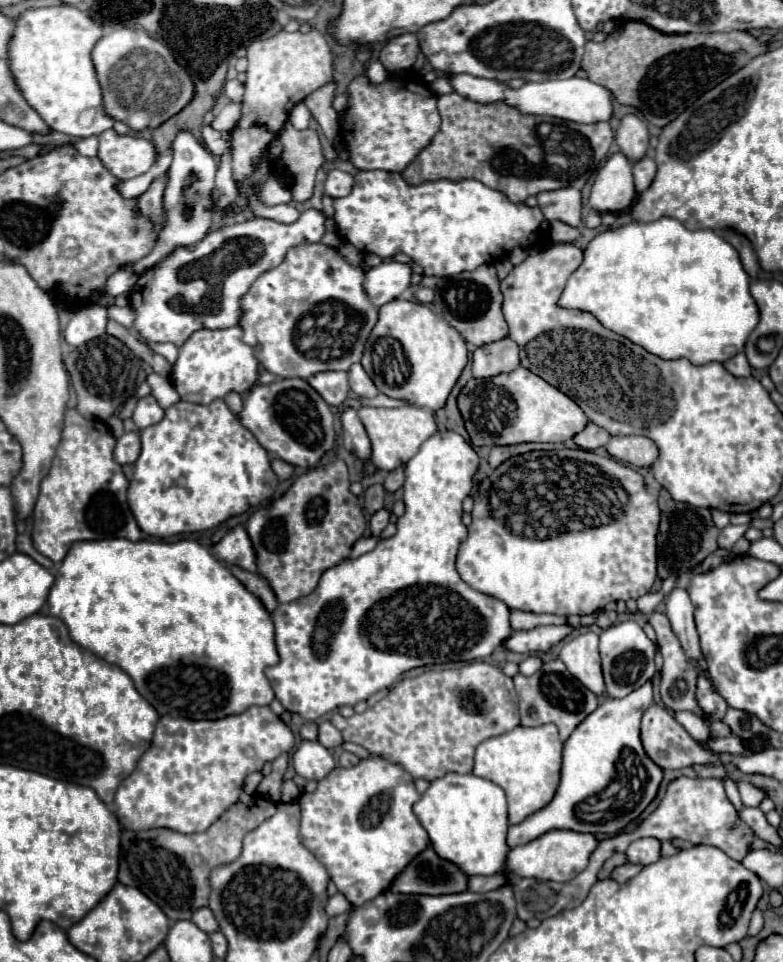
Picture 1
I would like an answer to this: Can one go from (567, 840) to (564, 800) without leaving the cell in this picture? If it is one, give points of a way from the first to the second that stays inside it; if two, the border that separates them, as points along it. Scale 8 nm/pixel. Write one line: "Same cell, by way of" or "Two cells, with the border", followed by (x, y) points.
Two cells, with the border (510, 847), (528, 844), (551, 830), (573, 830), (573, 832), (594, 834), (596, 836)

